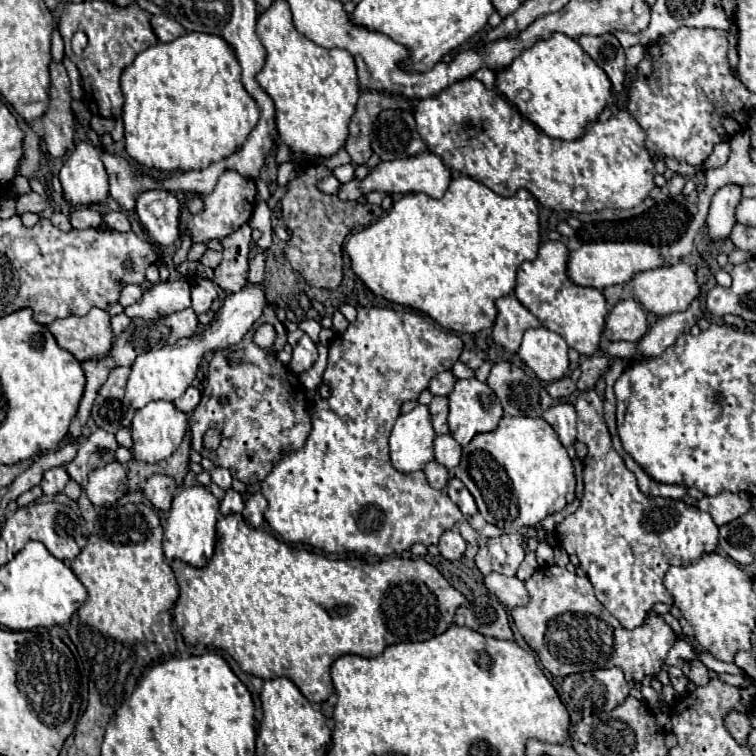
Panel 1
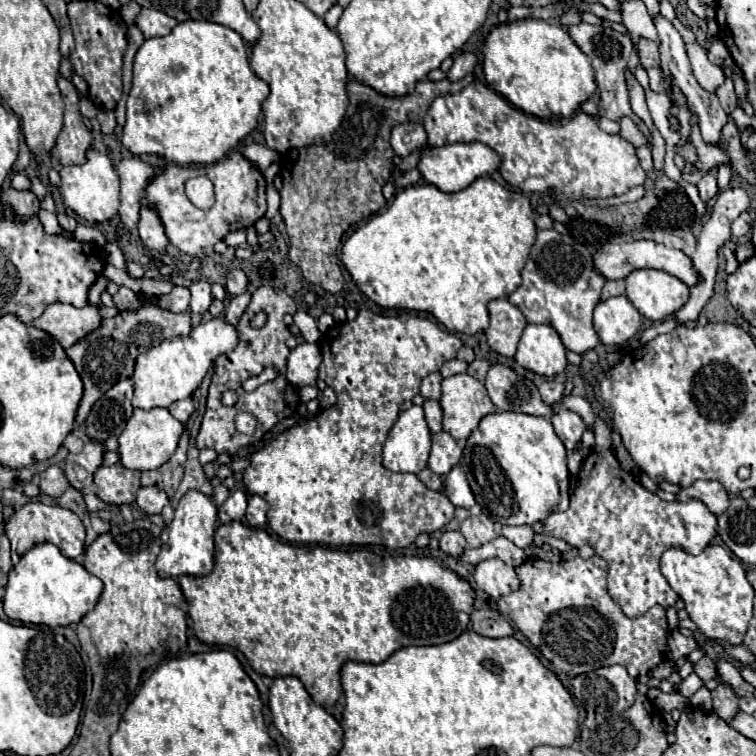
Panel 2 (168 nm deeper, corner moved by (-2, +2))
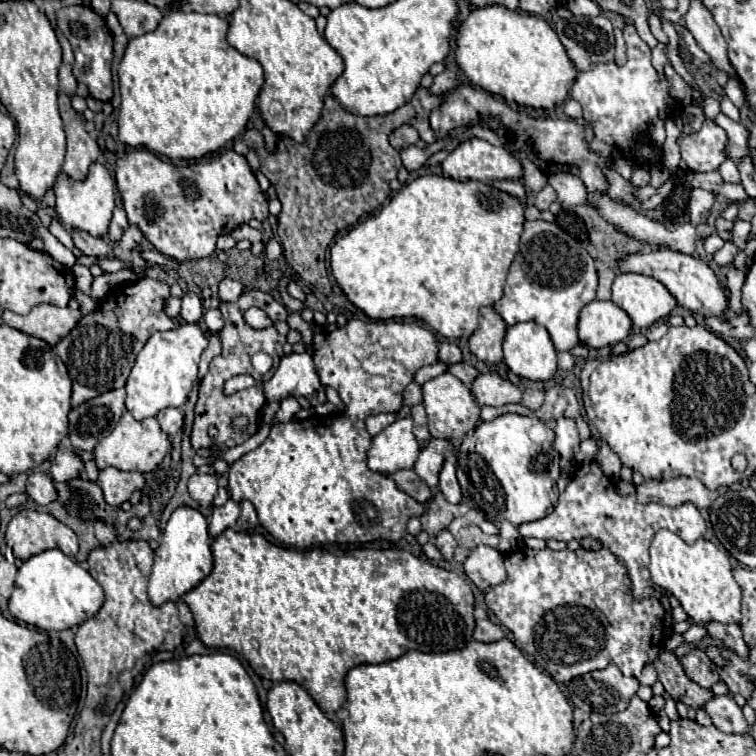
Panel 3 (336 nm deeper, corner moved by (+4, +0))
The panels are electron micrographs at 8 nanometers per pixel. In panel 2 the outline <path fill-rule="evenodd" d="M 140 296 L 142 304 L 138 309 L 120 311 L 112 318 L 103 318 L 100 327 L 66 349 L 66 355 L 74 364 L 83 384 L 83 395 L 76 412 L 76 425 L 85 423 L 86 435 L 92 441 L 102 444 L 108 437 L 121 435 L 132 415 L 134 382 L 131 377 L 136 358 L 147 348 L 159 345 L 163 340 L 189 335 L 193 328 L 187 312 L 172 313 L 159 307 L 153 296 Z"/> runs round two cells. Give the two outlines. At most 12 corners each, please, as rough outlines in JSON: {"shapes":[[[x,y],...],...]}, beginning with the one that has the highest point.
{"shapes":[[[140,296],[66,349],[83,384],[76,425],[136,358],[191,333],[187,312]],[[116,382],[89,411],[86,435],[121,435],[133,412],[134,382]]]}

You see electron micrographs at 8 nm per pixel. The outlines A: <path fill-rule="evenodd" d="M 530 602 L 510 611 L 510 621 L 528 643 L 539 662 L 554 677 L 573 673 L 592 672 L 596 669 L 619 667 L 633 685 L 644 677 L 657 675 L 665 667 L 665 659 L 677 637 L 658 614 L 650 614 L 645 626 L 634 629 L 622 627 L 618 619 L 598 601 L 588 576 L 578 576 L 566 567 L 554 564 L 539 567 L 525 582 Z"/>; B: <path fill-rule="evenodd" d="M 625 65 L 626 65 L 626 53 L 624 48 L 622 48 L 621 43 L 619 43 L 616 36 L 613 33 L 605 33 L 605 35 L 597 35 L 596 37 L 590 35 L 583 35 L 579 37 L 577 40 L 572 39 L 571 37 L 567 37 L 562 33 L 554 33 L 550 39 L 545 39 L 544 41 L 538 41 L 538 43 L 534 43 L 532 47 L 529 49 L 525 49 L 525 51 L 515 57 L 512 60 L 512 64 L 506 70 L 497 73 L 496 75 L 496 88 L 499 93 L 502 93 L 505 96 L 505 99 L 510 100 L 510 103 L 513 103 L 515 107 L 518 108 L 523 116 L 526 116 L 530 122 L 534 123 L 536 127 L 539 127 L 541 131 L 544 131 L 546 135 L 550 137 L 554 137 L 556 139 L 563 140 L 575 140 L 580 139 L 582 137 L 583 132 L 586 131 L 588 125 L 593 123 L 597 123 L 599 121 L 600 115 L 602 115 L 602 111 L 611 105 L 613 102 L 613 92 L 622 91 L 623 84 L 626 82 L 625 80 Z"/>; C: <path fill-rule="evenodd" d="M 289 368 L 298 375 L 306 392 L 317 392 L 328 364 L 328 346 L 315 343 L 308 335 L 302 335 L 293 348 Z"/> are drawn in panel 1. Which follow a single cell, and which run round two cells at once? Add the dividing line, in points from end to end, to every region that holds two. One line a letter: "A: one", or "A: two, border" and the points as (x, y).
A: one
B: two, border (577, 39), (579, 46), (605, 72), (613, 91)
C: two, border (317, 343), (315, 345), (317, 348), (317, 358), (311, 366), (297, 374)

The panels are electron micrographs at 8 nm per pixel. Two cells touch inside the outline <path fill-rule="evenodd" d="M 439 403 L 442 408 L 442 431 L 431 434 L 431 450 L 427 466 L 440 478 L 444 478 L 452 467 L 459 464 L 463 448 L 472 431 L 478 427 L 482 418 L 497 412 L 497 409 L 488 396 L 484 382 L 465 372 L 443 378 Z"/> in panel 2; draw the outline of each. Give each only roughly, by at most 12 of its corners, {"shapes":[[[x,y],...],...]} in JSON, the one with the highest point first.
{"shapes":[[[443,378],[442,430],[461,448],[497,412],[484,382]],[[450,433],[431,434],[427,466],[440,478],[459,464],[463,448]]]}

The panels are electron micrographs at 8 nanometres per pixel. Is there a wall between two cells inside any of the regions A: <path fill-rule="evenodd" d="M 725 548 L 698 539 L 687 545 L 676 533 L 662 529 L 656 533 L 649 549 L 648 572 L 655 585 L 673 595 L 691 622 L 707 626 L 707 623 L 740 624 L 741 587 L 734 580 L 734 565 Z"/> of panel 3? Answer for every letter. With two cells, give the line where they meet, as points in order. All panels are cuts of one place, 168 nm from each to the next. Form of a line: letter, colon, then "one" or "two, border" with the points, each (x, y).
A: one

